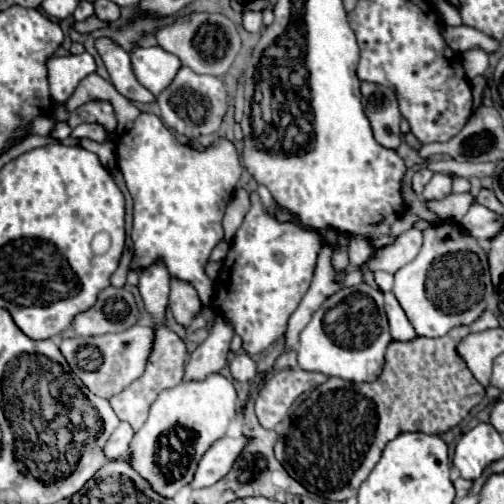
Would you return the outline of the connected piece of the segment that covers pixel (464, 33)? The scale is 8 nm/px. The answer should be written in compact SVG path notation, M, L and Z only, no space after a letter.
M465 24L461 26L445 26L443 28L443 38L447 42L447 46L453 52L465 52L469 48L483 48L485 52L495 52L497 50L497 40L475 30L475 28L467 28Z

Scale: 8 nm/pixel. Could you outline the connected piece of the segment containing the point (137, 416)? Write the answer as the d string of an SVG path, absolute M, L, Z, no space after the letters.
M165 326L157 328L157 334L155 334L155 348L149 356L149 362L147 362L147 368L143 372L143 376L139 380L135 380L129 388L125 388L121 394L113 396L109 402L115 410L115 414L121 418L121 420L127 420L135 430L143 426L143 422L147 420L147 414L149 414L149 406L155 402L155 398L167 390L167 388L175 388L181 380L183 380L183 366L185 366L185 344L183 340L167 330Z

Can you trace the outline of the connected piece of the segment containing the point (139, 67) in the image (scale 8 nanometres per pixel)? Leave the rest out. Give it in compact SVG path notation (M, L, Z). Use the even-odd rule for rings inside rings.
M137 46L131 52L131 66L137 80L157 96L159 92L163 92L163 88L167 88L171 76L175 76L175 72L181 68L181 62L175 54L169 54L159 46Z

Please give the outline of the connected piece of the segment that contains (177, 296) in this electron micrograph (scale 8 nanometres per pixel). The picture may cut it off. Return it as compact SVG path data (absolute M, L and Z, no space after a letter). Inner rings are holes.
M171 278L171 294L169 294L169 308L177 322L189 326L189 322L197 316L201 308L201 300L195 288L179 278Z

